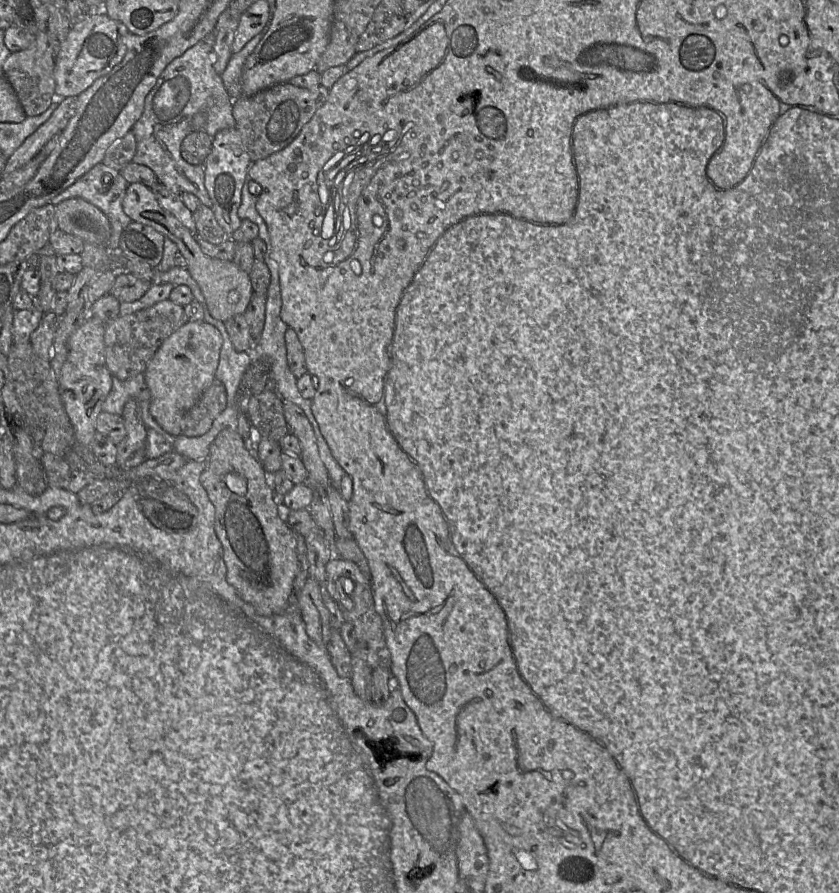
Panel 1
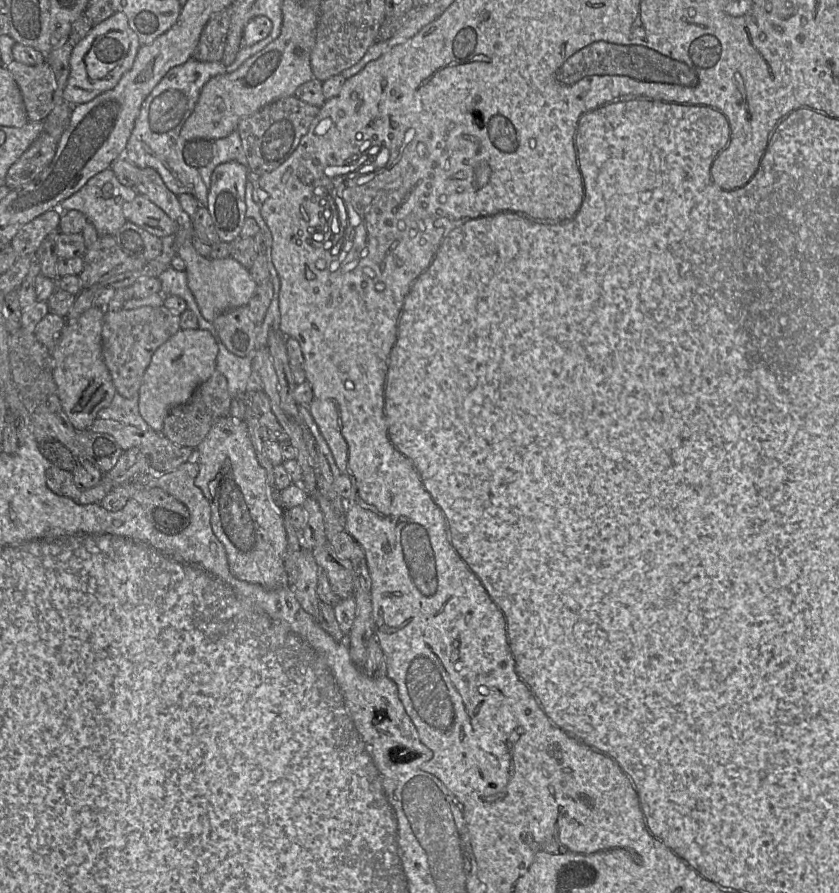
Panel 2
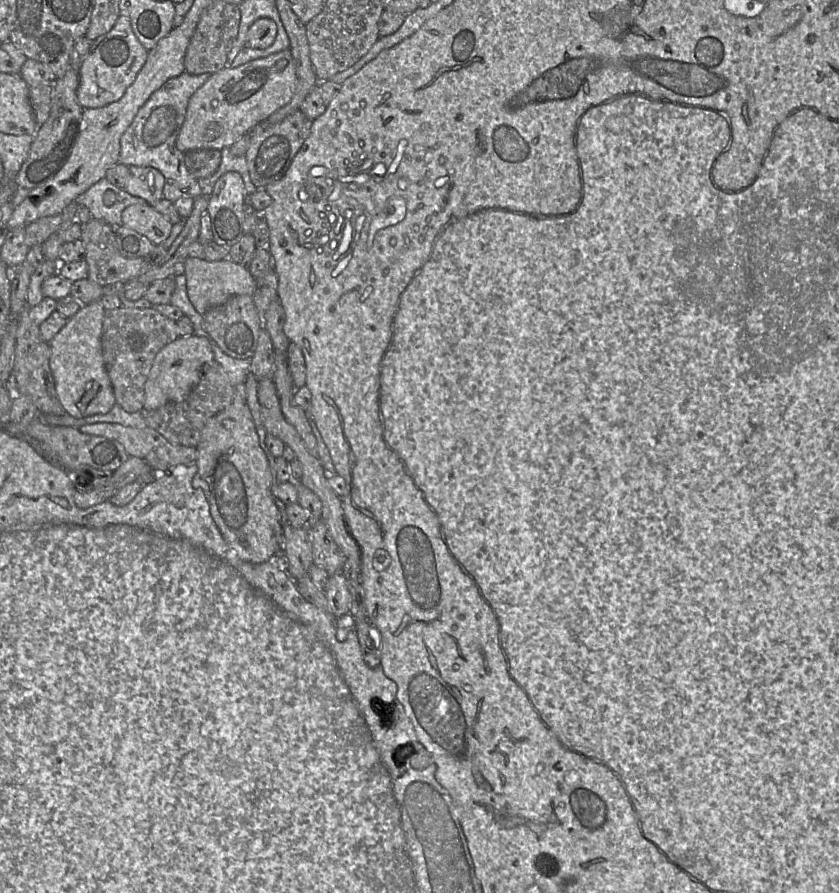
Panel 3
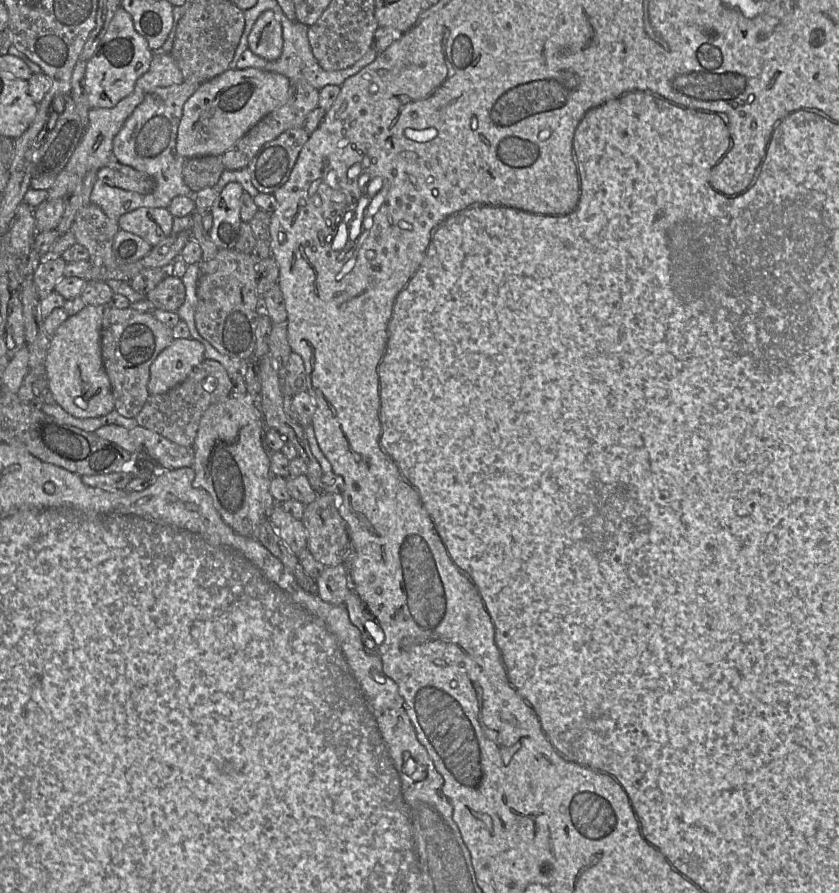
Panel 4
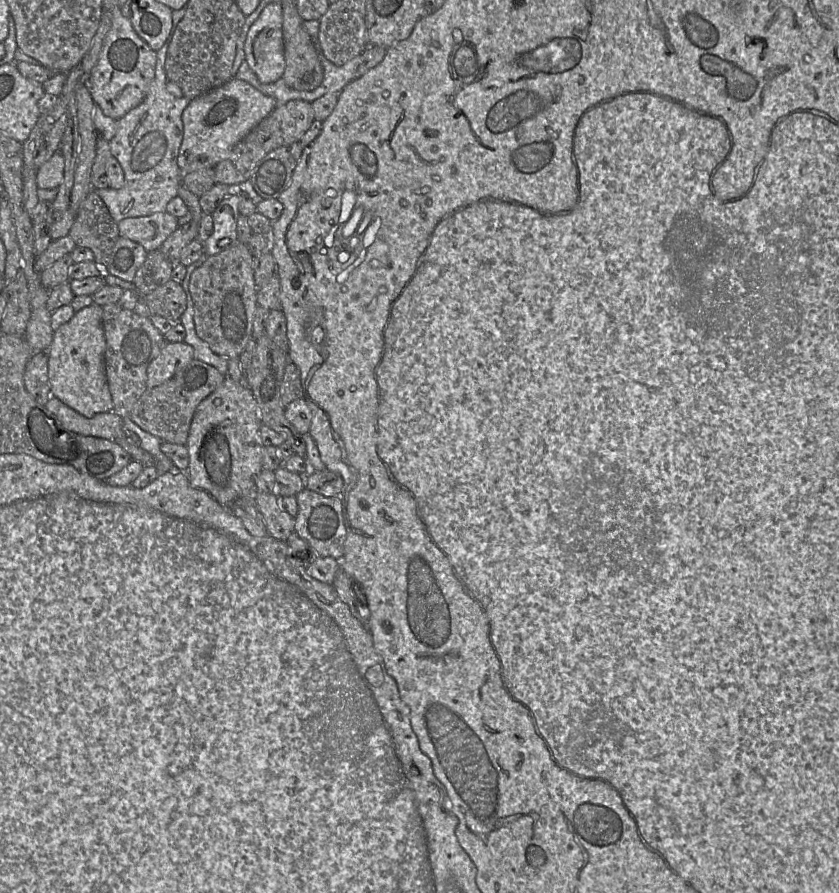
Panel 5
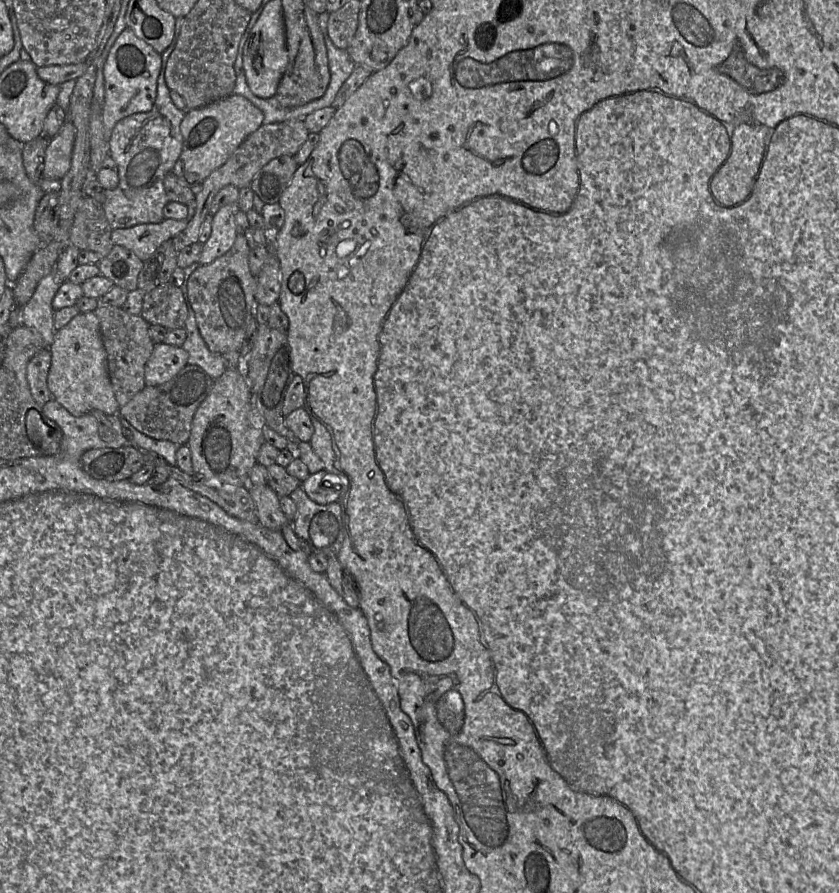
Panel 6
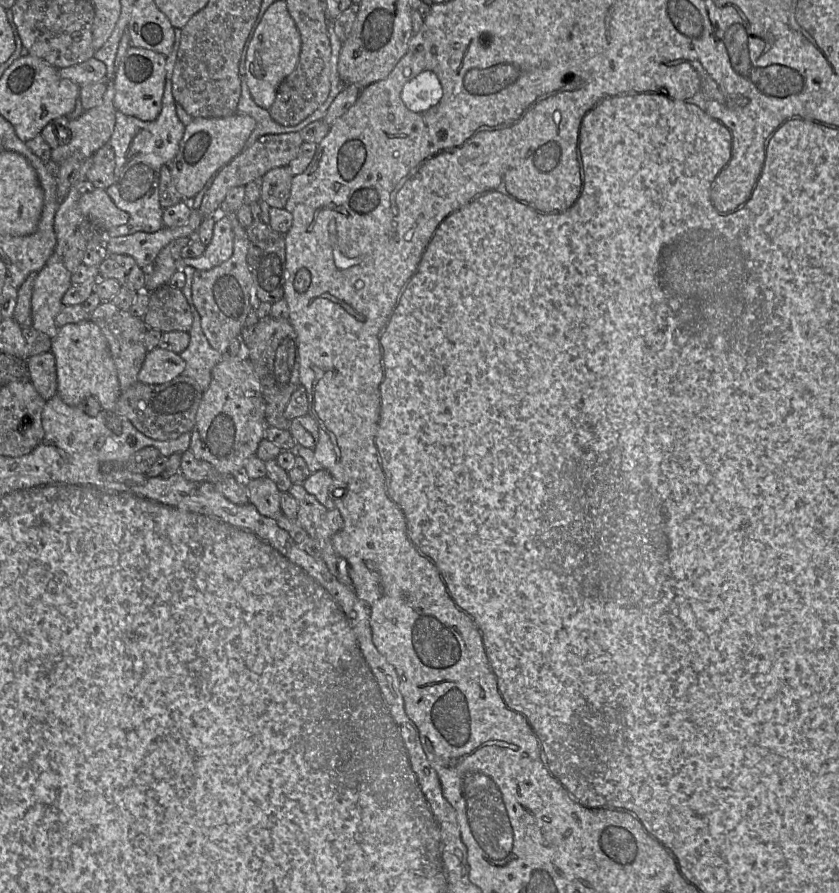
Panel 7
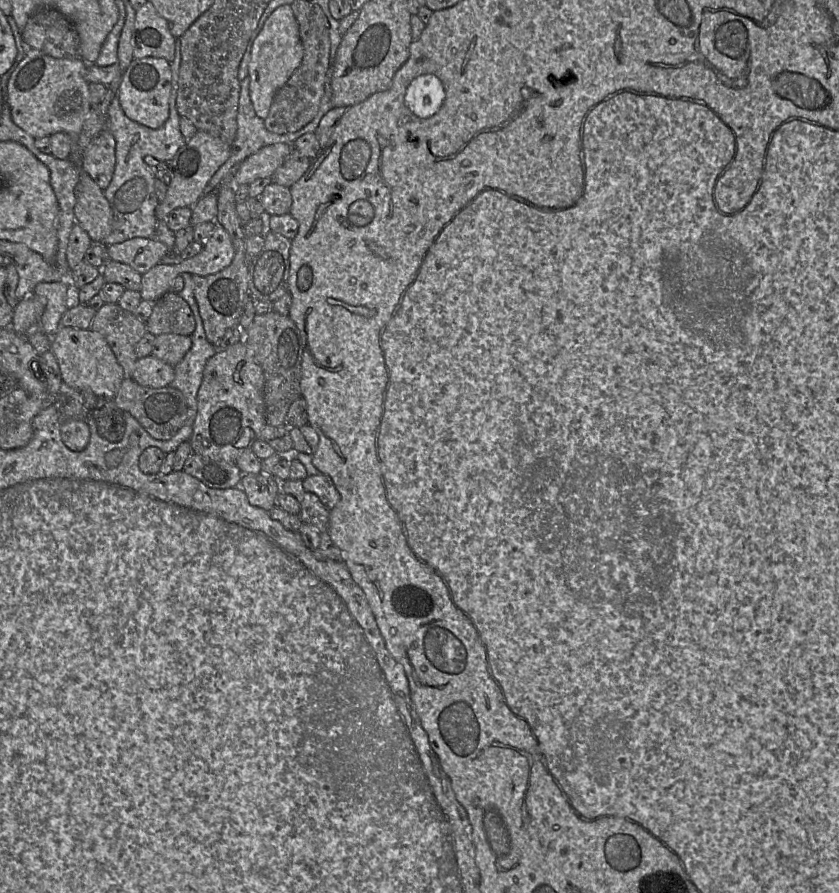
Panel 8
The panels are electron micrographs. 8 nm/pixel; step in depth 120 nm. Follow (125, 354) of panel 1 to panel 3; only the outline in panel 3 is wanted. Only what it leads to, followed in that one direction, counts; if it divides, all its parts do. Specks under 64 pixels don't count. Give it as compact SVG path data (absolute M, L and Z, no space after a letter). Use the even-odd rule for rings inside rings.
M120 307L106 310L102 328L102 355L116 403L126 412L144 407L145 382L157 353L178 338L177 323L152 308Z

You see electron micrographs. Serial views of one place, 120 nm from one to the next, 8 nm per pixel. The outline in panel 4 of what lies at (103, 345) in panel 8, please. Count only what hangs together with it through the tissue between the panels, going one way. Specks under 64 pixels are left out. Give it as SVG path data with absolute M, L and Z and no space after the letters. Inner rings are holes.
M86 305L81 311L69 316L51 337L46 355L46 377L48 389L54 402L76 418L97 418L115 409L114 397L109 377L105 371L101 352L101 328L104 305Z

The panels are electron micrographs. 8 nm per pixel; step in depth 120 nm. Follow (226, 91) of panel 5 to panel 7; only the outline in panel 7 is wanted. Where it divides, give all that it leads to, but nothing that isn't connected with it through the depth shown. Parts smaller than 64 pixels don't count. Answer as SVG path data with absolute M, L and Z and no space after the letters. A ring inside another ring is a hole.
M235 113L226 118L194 118L185 127L179 150L169 165L172 182L184 200L193 199L211 176L235 158L255 129L255 120Z

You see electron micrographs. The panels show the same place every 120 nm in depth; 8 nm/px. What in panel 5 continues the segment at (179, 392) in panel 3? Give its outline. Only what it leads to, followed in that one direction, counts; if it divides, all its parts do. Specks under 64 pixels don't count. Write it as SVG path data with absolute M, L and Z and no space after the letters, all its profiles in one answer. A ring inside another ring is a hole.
M184 342L165 343L147 368L147 389L160 386L194 359L194 349Z

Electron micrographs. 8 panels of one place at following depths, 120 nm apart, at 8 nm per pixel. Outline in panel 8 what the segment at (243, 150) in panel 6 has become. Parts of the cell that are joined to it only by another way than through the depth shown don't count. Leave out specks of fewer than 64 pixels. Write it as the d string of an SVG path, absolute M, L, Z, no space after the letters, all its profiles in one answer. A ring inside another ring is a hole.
M275 143L261 148L248 156L239 165L234 166L224 182L231 182L235 187L250 185L259 178L271 177L290 154L293 145Z

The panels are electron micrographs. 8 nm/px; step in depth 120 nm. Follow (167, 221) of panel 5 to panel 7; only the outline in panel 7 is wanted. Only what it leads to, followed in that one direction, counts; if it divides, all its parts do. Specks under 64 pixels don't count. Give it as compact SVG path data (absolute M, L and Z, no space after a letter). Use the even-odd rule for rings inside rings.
M192 209L188 222L183 226L164 226L154 233L136 232L119 237L106 236L104 247L108 253L130 256L139 267L149 269L159 252L171 241L195 235L203 219L198 209Z

